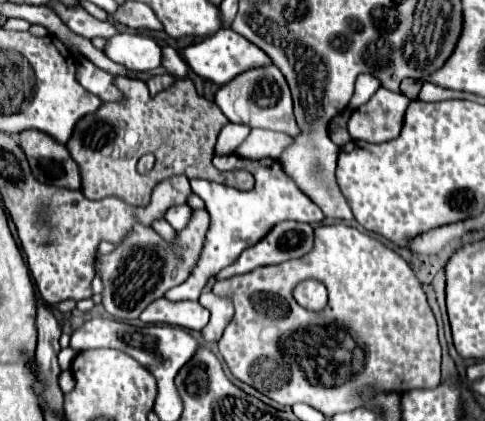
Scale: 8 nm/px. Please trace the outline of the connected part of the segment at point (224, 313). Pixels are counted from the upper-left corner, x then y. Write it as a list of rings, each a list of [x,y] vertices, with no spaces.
[[[203,291],[201,297],[199,297],[199,303],[211,311],[211,319],[203,329],[205,339],[207,341],[219,339],[223,329],[227,327],[227,323],[233,317],[233,301],[231,301],[231,297],[225,299],[225,297],[215,295],[213,291]]]

